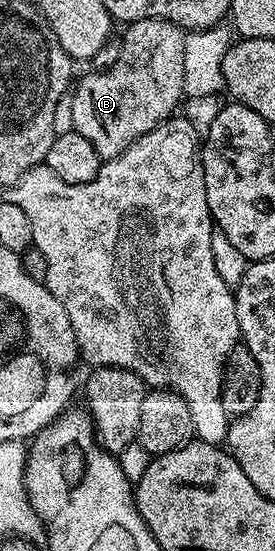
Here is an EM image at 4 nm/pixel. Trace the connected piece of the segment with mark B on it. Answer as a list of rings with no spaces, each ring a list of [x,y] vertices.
[[[141,19],[129,24],[125,31],[116,63],[106,71],[91,70],[72,91],[74,130],[92,141],[92,149],[104,161],[124,153],[144,133],[165,123],[184,99],[187,32],[163,19]]]

